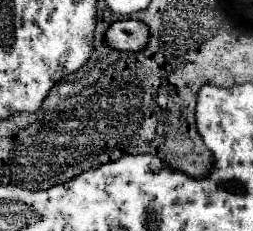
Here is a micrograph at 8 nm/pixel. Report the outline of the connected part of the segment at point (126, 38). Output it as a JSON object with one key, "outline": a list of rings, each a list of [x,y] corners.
{"outline":[[[118,21],[106,31],[106,43],[118,51],[142,51],[150,39],[150,29],[142,21]]]}

